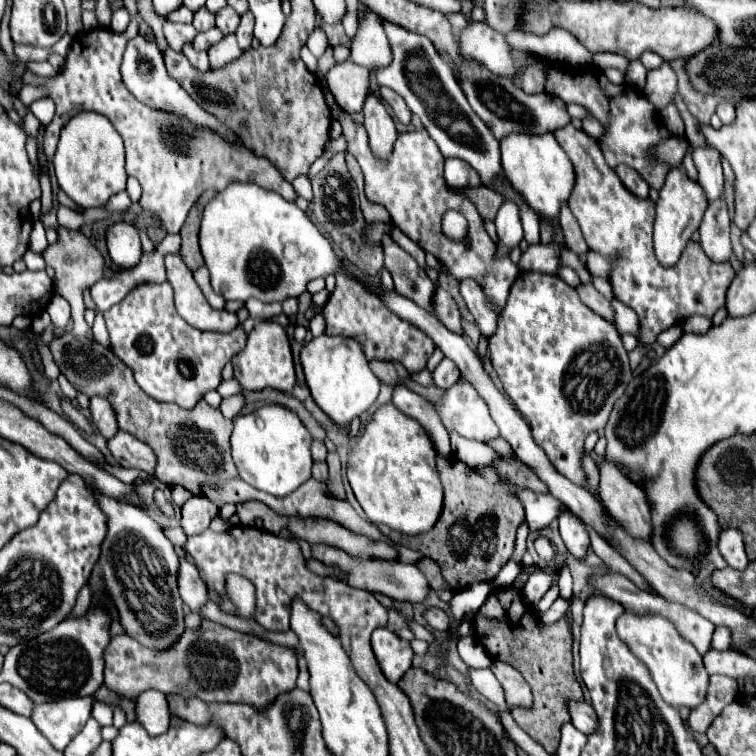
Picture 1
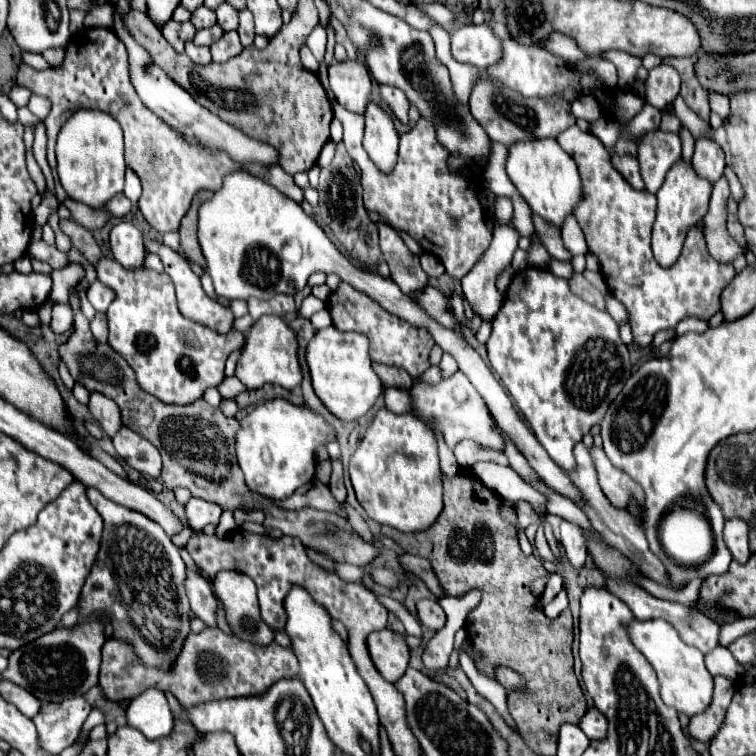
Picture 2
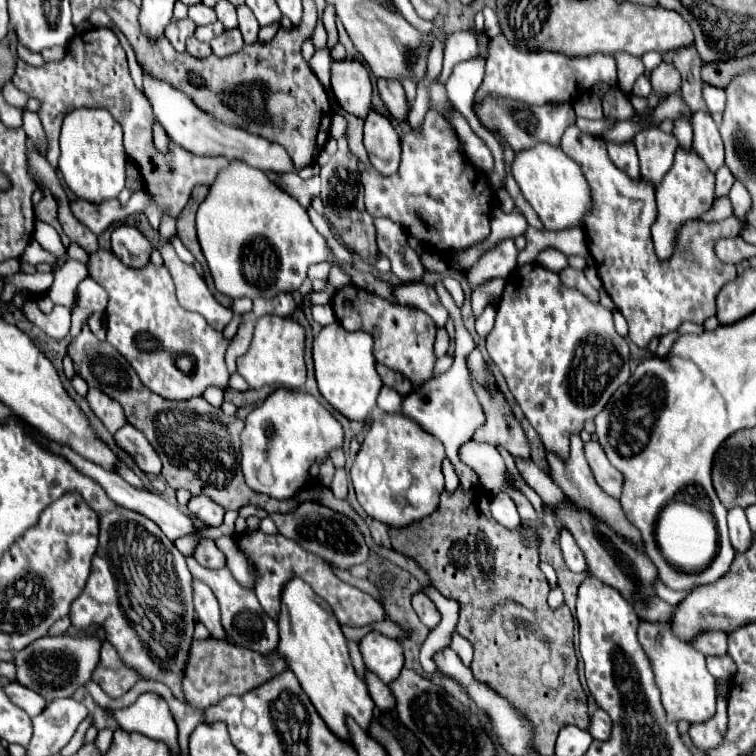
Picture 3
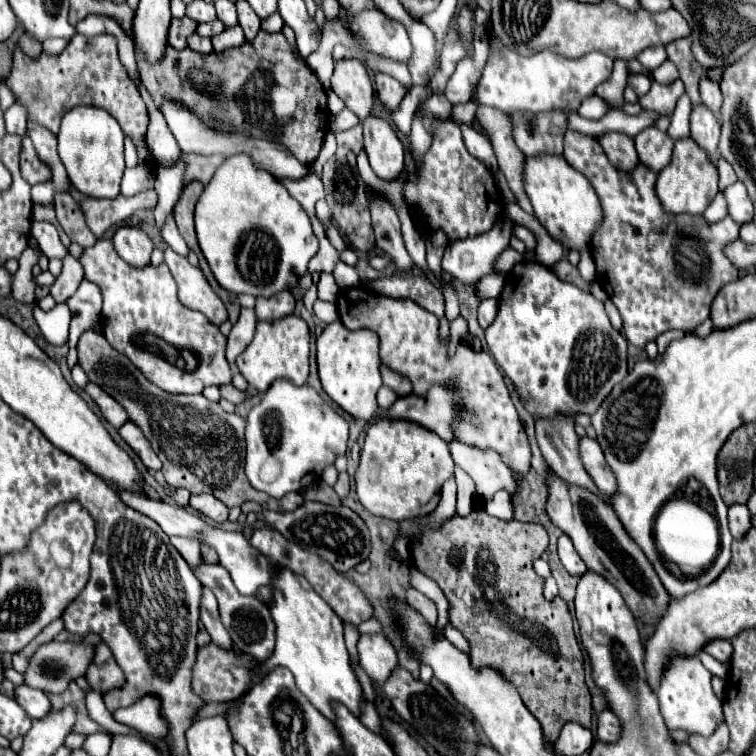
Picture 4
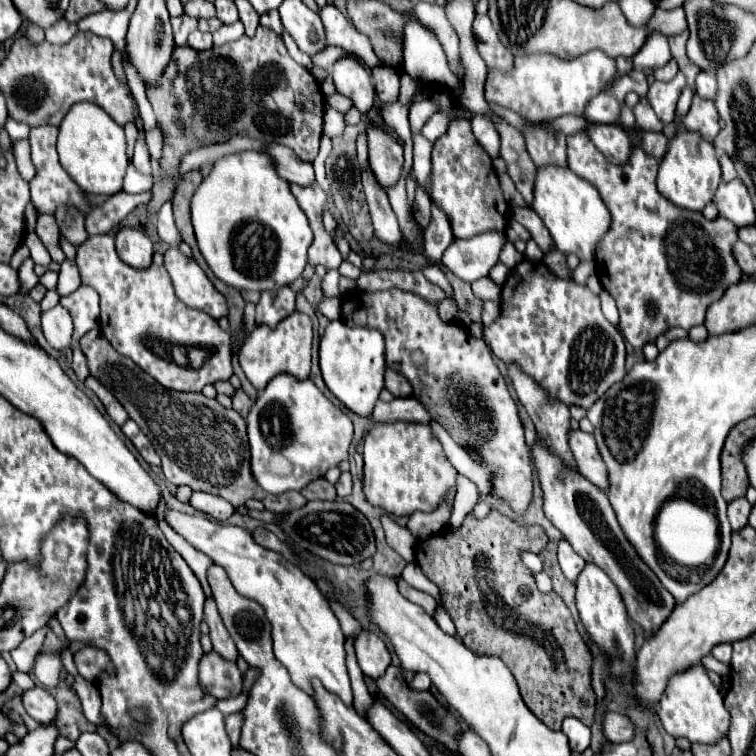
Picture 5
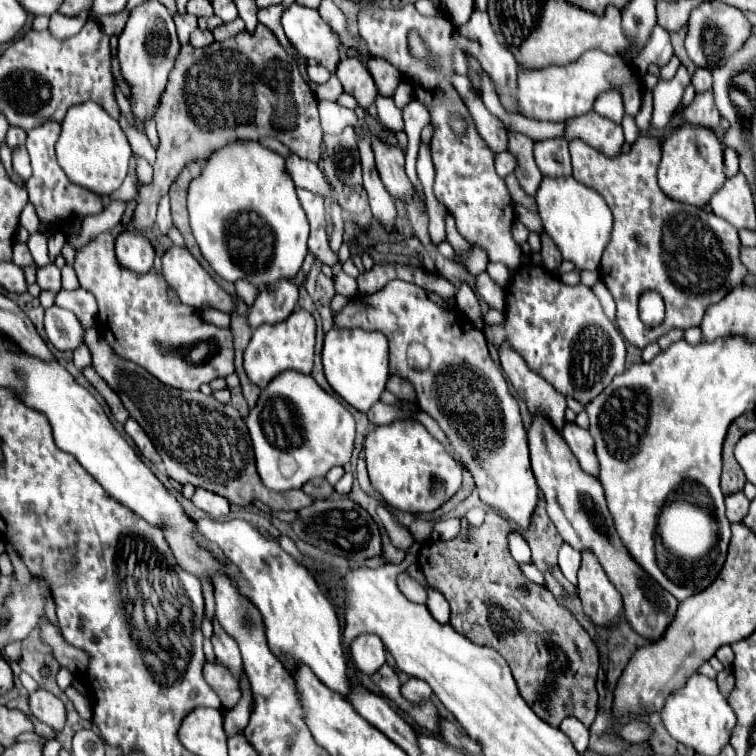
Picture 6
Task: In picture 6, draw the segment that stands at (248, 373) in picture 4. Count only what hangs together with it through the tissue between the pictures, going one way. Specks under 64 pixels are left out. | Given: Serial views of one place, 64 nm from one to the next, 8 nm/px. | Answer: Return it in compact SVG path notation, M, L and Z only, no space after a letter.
M296 308L286 320L276 324L262 324L254 330L252 340L244 352L244 368L248 378L266 388L270 380L274 380L284 370L298 370L298 372L312 372L314 366L314 346L316 346L316 322L314 316L302 308Z

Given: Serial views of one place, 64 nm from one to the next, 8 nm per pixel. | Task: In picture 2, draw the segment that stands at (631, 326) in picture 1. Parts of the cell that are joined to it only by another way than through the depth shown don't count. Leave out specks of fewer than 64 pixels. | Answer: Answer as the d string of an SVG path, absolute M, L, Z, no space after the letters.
M606 294L606 312L610 312L612 318L614 318L618 324L624 322L624 320L628 320L628 314L626 314L624 306L622 306L612 294Z

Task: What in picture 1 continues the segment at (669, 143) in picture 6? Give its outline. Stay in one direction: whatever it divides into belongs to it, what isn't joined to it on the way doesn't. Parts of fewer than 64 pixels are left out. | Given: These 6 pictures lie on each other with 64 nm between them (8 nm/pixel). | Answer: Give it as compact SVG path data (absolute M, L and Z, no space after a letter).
M682 166L670 168L660 198L656 202L656 222L654 222L654 254L664 268L674 266L686 248L692 234L698 230L700 220L708 208L708 200L698 182L690 180Z

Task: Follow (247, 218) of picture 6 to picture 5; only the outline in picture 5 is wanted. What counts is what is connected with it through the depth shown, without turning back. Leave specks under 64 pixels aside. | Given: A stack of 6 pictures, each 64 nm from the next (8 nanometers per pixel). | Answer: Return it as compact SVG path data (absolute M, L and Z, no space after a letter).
M246 150L218 158L208 176L204 176L202 184L196 188L190 202L190 214L202 256L212 272L228 286L250 292L276 290L294 282L308 262L308 246L312 242L308 218L290 192L290 182L278 176L274 160L264 152Z

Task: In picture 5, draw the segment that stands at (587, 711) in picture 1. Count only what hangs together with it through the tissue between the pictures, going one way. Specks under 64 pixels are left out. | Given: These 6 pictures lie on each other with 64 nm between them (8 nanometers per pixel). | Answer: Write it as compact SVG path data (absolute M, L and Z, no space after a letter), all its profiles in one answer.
M608 712L604 716L604 734L610 742L628 742L632 736L636 736L636 728L628 718L616 712Z

